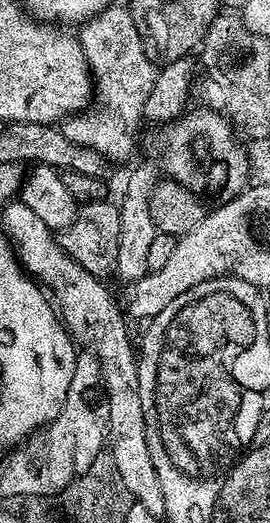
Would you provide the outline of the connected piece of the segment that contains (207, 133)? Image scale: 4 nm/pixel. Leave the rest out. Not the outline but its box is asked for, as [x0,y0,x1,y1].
[159,110,249,201]

